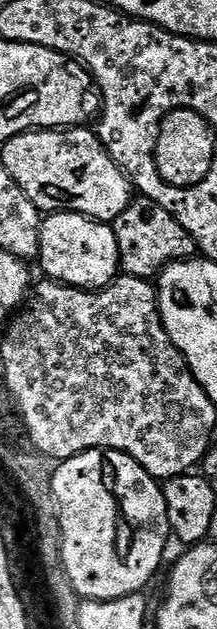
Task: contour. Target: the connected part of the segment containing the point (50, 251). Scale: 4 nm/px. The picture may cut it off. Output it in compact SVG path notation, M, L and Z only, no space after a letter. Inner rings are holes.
M53 212L50 213L39 225L39 254L37 257L37 264L43 267L42 275L50 278L61 284L68 284L70 288L85 288L88 290L98 290L106 288L112 280L120 275L121 269L119 267L119 251L117 250L117 238L115 237L115 229L110 223L102 220L90 220L87 216L79 216L75 212Z

